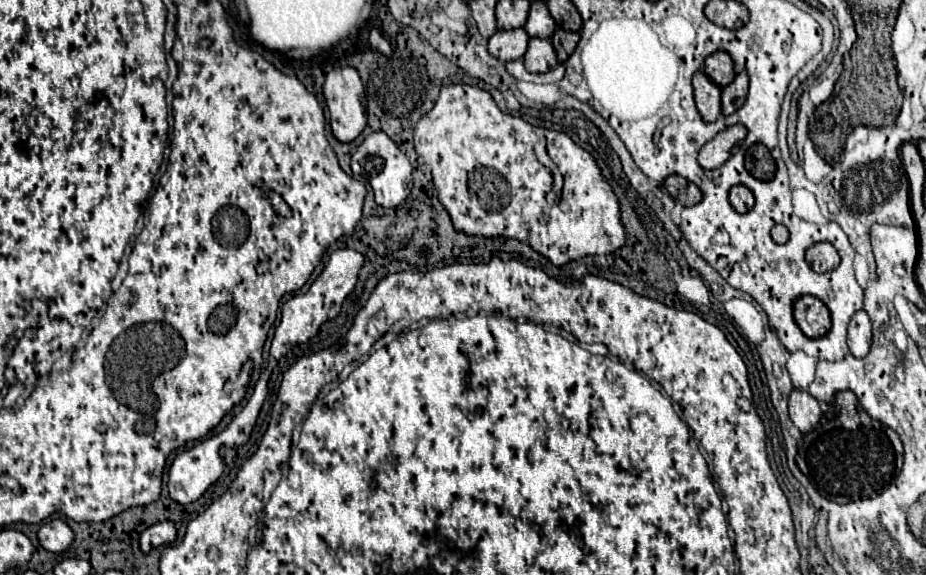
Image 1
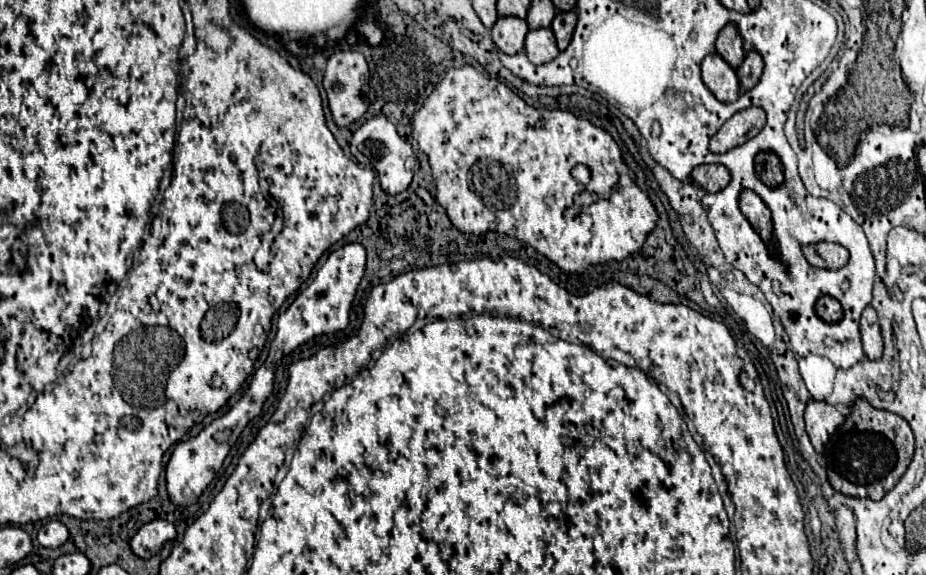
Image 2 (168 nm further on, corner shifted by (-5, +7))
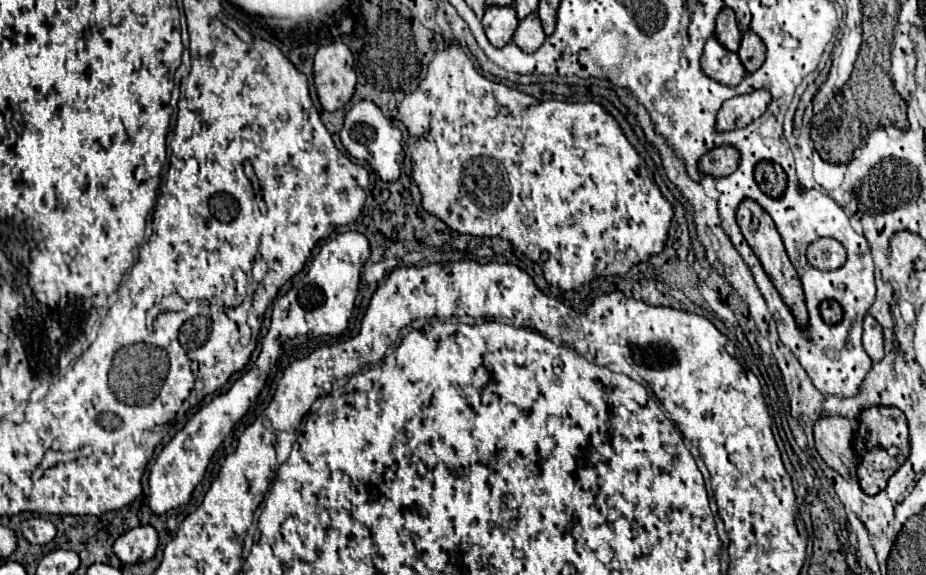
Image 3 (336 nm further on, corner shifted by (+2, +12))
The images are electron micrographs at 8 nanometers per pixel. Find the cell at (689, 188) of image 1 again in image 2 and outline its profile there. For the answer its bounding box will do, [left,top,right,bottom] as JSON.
[691,164,729,194]

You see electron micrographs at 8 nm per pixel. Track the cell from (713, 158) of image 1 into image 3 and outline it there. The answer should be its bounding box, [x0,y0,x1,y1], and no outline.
[716,89,772,131]

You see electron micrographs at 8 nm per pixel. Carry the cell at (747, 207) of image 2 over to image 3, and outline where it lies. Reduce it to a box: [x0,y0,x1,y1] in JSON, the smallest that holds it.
[738,199,808,327]

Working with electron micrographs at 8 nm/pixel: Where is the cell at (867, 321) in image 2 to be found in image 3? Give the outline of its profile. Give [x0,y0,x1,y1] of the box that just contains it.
[862,315,884,363]

